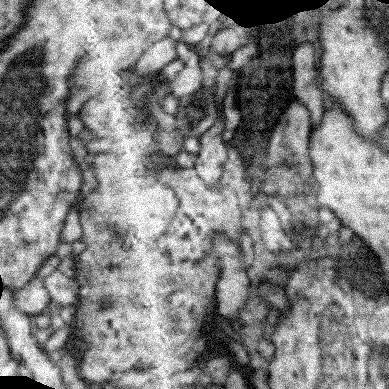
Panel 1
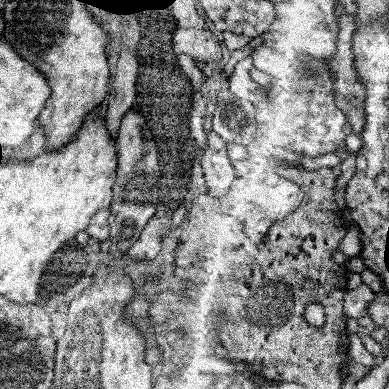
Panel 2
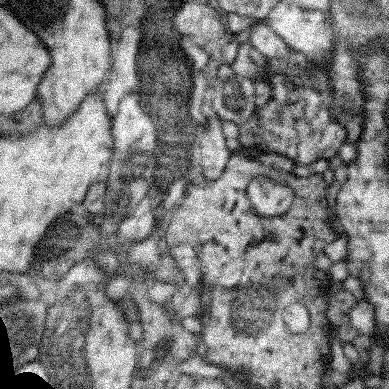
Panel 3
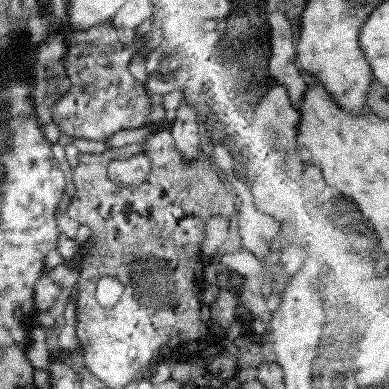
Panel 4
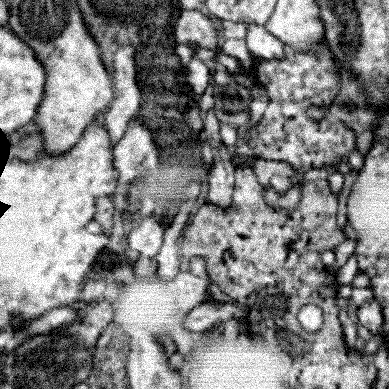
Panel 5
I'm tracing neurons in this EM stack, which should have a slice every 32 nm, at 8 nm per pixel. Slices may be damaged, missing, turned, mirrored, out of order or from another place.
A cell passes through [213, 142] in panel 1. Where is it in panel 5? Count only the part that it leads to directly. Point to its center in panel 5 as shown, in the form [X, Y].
[221, 176]

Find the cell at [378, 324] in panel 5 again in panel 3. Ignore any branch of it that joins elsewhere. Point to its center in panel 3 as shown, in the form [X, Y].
[362, 317]

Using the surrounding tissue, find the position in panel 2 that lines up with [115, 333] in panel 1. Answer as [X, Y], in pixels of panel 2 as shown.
[305, 345]

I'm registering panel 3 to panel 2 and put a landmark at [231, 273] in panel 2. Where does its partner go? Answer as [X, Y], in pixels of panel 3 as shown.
[220, 274]

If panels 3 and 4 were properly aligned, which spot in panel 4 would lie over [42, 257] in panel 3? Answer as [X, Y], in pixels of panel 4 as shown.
[368, 237]

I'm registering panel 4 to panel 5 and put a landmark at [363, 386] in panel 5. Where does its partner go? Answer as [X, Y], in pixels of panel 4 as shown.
[92, 346]

